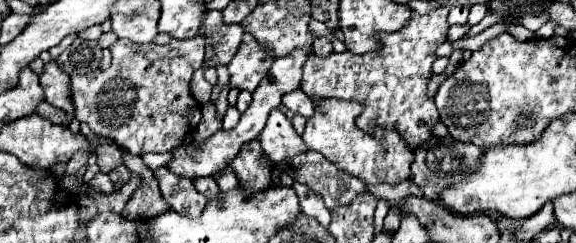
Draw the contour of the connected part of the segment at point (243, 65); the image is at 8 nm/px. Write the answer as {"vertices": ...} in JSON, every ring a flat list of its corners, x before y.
{"vertices":[[247,33,243,37,239,51,227,65,229,75,231,75,229,89,239,89,239,91,247,89,253,93,257,89,259,81,271,69,271,63,273,63,273,59,267,55,267,51,263,51,263,47,259,47,255,37]]}

